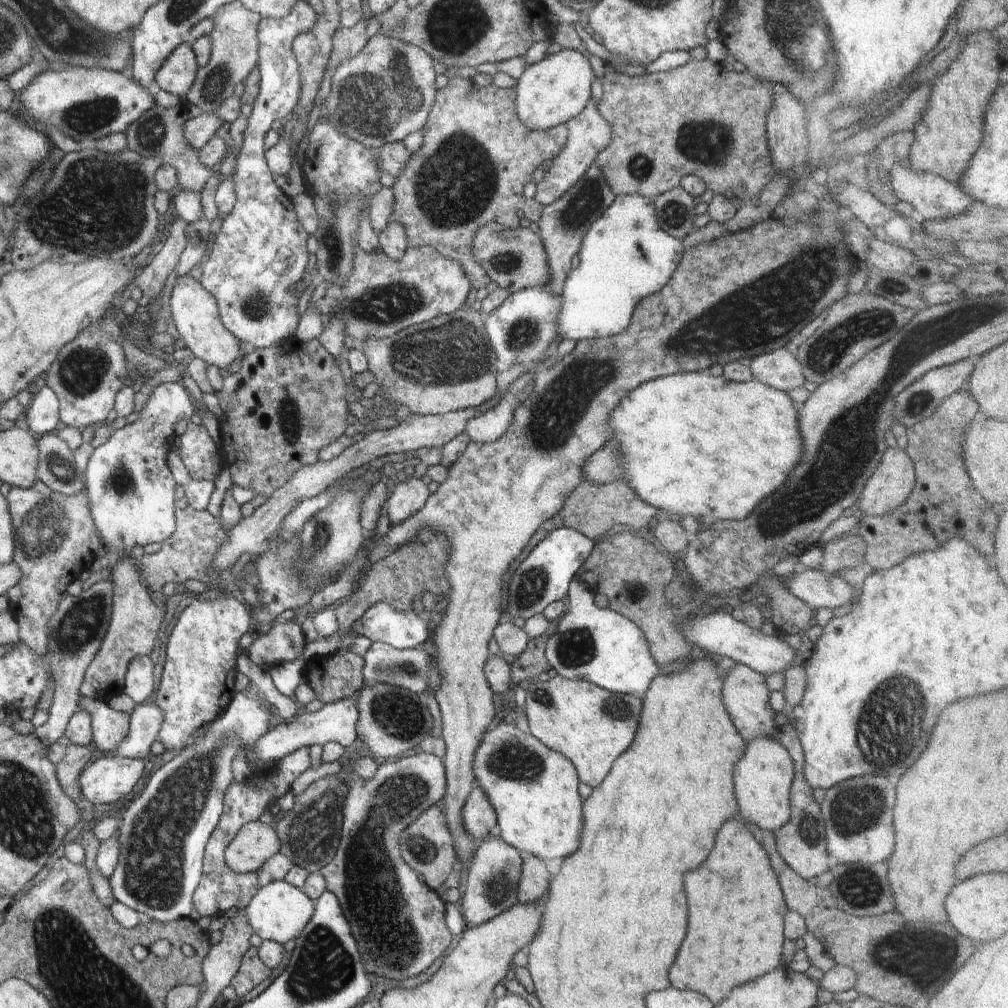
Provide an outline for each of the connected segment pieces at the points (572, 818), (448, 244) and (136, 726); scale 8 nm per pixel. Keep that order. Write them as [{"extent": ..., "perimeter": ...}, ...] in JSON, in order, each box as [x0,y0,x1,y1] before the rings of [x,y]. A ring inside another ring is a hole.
[{"extent":[472,718,584,860],"perimeter":[[[510,718],[504,723],[500,723],[496,728],[492,728],[492,730],[488,729],[484,732],[482,740],[480,740],[480,744],[476,749],[472,768],[477,784],[485,792],[490,804],[494,807],[495,813],[497,814],[497,834],[506,844],[517,848],[519,851],[526,850],[530,854],[536,855],[543,860],[550,858],[566,858],[576,852],[580,842],[580,831],[584,826],[582,810],[584,800],[580,798],[580,794],[578,793],[579,776],[577,775],[576,767],[573,766],[568,758],[548,748],[548,746],[541,740],[538,740],[532,733],[527,734],[518,729],[512,718]]]},{"extent":[391,78,568,290],"perimeter":[[[473,78],[449,79],[445,88],[437,90],[436,99],[422,129],[424,142],[420,150],[411,154],[392,186],[394,208],[391,218],[406,228],[404,232],[407,248],[430,246],[445,258],[458,260],[471,287],[477,290],[486,288],[492,281],[474,255],[476,232],[490,222],[500,222],[506,229],[521,226],[520,208],[524,200],[524,186],[532,181],[534,171],[540,168],[543,162],[552,161],[560,155],[568,134],[566,123],[547,130],[526,128],[516,116],[514,100],[515,88],[499,88],[494,83],[490,86],[479,86]]]},{"extent":[103,700,164,760],"perimeter":[[[152,700],[152,702],[137,705],[131,716],[133,723],[130,736],[126,736],[116,746],[116,750],[103,754],[104,756],[147,760],[151,755],[151,746],[158,740],[160,728],[164,722],[164,712]]]}]

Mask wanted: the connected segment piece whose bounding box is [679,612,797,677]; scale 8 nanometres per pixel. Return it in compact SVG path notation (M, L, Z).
M730 612L696 617L686 626L682 626L682 621L679 621L679 624L686 640L692 646L696 646L697 652L706 653L716 659L728 656L765 677L776 674L776 672L784 674L787 669L792 667L790 662L796 658L797 650L786 642L784 639L786 634L782 633L781 629L775 629L773 633L767 634L763 630L752 628L746 623L738 621L732 617Z

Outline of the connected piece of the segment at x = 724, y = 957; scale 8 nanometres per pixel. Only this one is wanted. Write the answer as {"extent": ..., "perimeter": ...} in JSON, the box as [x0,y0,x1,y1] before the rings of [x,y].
{"extent":[670,817,787,1005],"perimeter":[[[739,817],[728,820],[720,828],[716,846],[708,860],[698,870],[684,874],[690,924],[678,958],[670,968],[670,984],[674,978],[678,988],[702,992],[717,1005],[730,996],[732,988],[771,973],[781,964],[785,939],[782,924],[787,906],[784,904],[776,873],[770,864],[768,853]]]}

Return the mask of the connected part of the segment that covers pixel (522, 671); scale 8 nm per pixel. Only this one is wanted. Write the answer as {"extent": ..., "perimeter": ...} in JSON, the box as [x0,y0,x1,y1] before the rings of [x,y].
{"extent":[509,617,561,688],"perimeter":[[[561,617],[549,622],[548,630],[538,638],[529,639],[526,650],[517,657],[509,659],[513,688],[522,680],[534,678],[541,672],[547,672],[551,666],[545,657],[545,646],[548,639],[556,632]]]}

